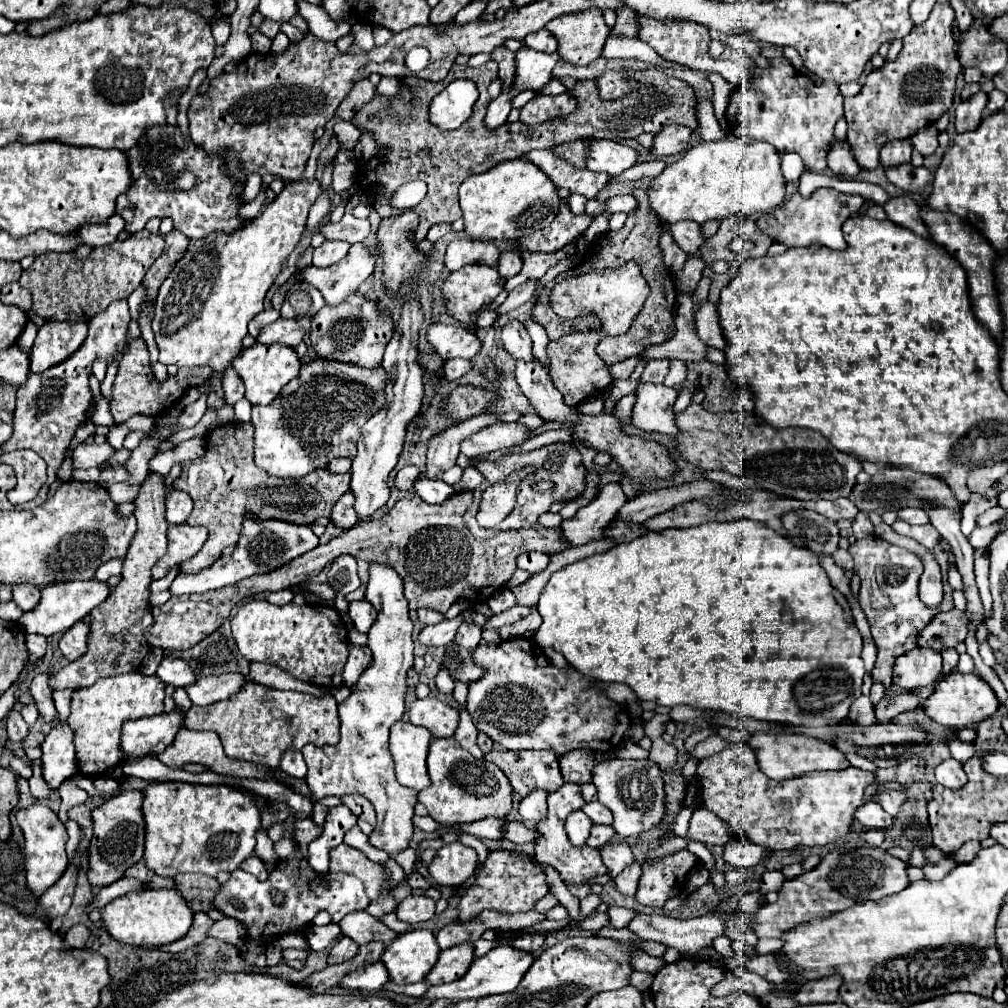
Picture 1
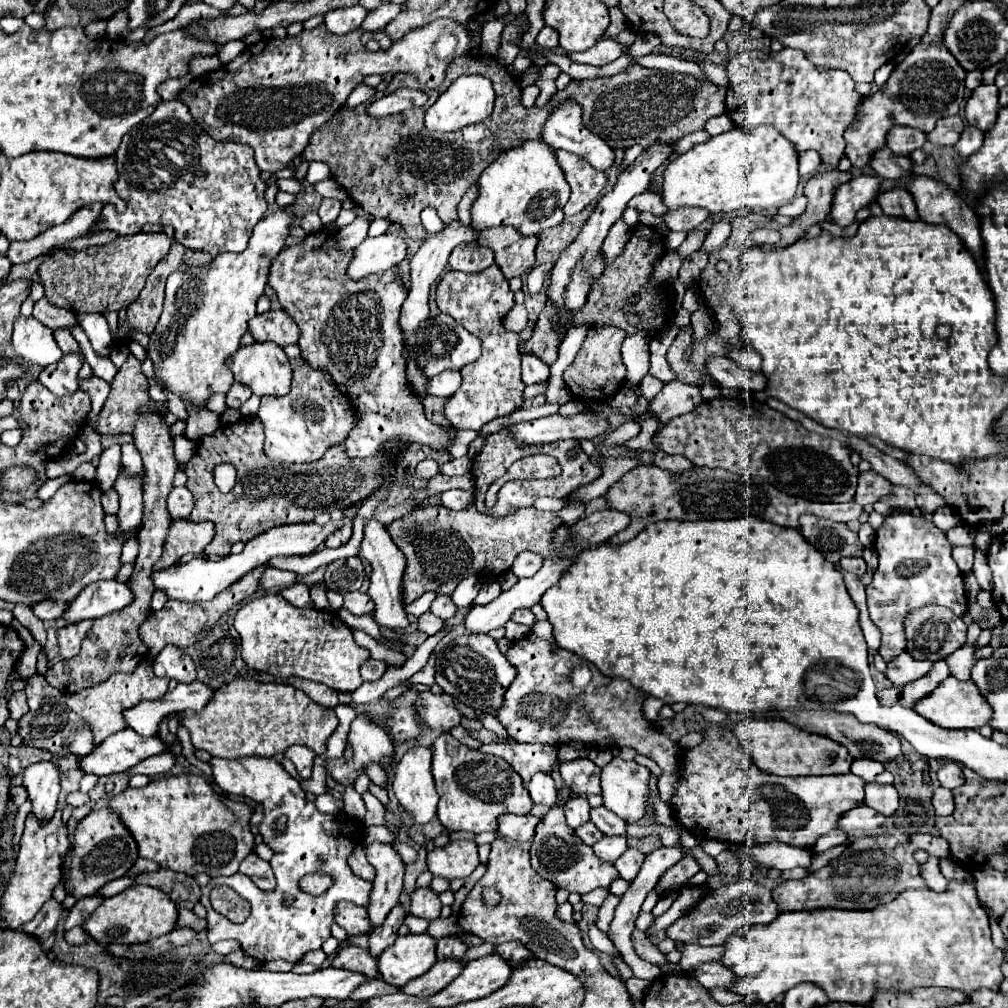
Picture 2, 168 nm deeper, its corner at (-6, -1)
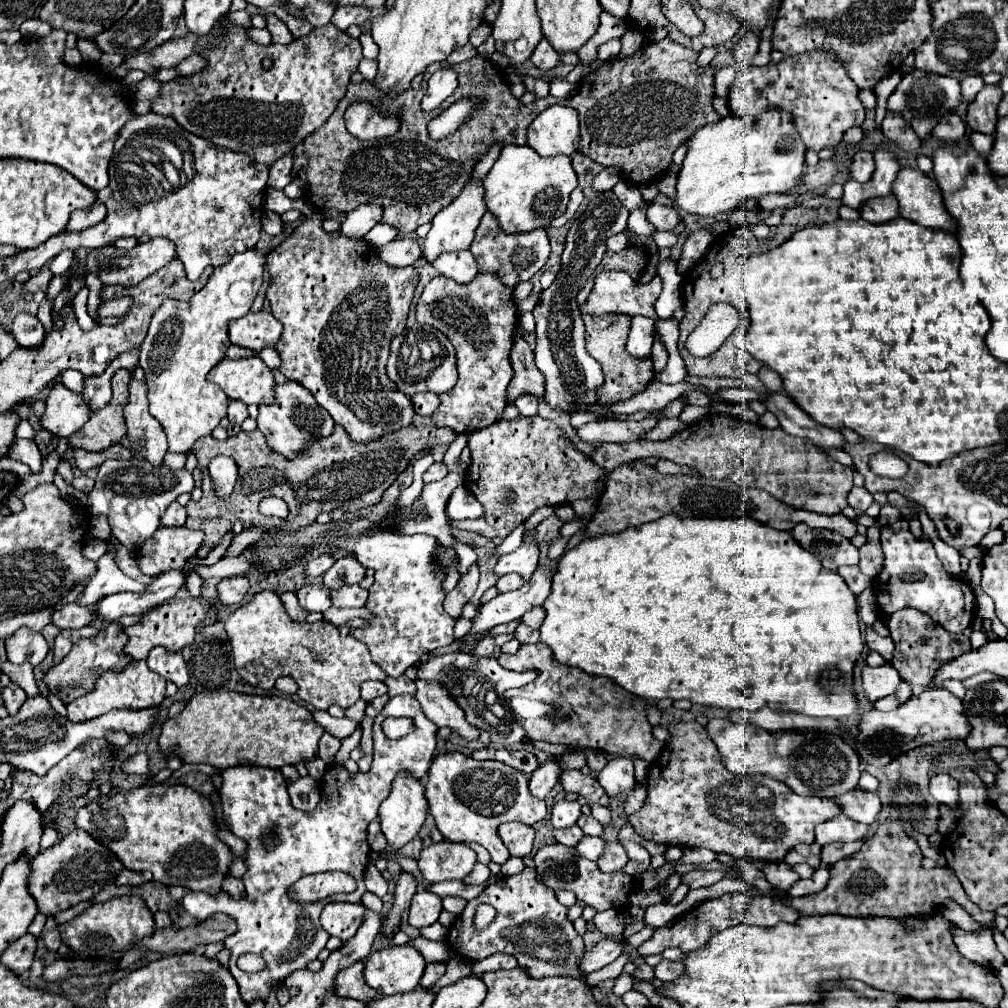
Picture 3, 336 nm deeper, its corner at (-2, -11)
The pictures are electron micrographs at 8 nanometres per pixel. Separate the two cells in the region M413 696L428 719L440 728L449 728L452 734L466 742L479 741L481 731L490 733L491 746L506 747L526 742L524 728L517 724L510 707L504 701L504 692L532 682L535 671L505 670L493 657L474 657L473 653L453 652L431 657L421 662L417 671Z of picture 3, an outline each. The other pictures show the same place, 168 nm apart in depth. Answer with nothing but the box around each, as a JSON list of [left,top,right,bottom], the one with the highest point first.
[[417,652,537,747],[413,679,480,742]]

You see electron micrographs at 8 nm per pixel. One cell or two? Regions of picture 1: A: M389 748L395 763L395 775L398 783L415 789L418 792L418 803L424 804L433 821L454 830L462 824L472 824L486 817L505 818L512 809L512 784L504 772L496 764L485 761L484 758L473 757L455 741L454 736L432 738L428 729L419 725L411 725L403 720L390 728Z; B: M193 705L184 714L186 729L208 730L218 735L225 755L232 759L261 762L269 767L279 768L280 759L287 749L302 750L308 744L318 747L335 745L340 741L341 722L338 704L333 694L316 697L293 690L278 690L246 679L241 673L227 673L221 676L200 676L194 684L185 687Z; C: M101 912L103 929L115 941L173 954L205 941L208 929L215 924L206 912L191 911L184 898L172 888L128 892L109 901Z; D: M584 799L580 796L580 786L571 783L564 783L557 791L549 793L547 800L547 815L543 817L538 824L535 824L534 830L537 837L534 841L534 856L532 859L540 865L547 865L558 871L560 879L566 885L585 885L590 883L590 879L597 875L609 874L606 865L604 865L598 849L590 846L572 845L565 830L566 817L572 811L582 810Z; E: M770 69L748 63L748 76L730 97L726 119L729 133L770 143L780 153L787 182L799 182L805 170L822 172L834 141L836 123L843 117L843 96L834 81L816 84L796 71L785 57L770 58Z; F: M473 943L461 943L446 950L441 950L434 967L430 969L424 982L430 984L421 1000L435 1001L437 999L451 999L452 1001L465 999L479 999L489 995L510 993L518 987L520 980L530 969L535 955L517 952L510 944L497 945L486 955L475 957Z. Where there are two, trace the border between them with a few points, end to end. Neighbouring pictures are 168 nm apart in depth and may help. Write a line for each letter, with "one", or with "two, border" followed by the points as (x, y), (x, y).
A: two, border (432, 738), (426, 757), (426, 769), (430, 784), (418, 792)
B: two, border (246, 679), (235, 692), (223, 700), (218, 700), (211, 704), (193, 705)
C: two, border (193, 912), (189, 928), (180, 937), (165, 944), (157, 945), (154, 948)
D: one
E: two, border (782, 155), (785, 152), (795, 152), (801, 157), (807, 169)
F: two, border (475, 957), (462, 976), (450, 982), (441, 982), (431, 986)

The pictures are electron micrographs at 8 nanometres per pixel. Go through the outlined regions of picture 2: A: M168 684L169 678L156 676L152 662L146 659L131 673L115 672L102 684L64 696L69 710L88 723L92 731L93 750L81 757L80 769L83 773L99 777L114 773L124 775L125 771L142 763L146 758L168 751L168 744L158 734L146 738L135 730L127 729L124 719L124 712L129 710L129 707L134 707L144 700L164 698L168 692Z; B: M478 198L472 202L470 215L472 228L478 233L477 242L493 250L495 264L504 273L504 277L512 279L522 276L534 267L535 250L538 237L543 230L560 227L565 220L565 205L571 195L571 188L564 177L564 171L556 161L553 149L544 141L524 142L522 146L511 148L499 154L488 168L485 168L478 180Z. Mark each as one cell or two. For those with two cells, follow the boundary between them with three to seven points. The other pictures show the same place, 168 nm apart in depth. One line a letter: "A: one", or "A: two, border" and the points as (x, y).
A: two, border (126, 729), (111, 733), (93, 747)
B: two, border (478, 233), (486, 228), (510, 226), (524, 235), (534, 235), (536, 237)

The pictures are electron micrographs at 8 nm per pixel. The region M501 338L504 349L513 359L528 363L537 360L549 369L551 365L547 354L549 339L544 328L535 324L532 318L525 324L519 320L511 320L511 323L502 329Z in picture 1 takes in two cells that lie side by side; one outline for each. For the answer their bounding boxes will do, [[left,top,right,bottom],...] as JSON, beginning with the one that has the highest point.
[[525,318,550,367],[501,320,535,363]]

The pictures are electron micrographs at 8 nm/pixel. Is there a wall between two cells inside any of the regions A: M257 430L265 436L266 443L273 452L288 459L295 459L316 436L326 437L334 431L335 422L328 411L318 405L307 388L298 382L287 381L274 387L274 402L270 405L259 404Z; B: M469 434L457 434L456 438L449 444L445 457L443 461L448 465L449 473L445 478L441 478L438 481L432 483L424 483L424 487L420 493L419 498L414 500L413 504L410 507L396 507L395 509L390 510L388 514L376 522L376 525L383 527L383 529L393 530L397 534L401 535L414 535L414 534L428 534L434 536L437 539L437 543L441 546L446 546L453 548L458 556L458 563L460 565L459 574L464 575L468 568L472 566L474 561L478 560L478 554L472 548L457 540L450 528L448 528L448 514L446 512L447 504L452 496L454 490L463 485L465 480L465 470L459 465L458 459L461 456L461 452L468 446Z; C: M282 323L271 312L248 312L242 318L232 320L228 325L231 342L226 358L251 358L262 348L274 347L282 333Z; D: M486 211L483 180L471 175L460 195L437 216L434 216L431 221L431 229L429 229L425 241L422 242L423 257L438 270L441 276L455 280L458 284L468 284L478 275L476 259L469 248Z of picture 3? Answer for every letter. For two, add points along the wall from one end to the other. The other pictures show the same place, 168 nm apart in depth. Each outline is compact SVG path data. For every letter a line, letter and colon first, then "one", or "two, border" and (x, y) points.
A: one
B: one
C: two, border (231, 344), (234, 343), (242, 347), (248, 347), (256, 354)
D: two, border (468, 249), (451, 252), (444, 251), (431, 263)

